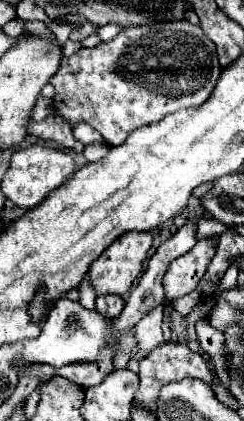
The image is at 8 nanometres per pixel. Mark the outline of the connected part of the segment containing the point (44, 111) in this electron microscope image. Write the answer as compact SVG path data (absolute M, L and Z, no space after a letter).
M37 96L37 102L31 110L31 120L43 120L53 110L53 100L45 96Z

